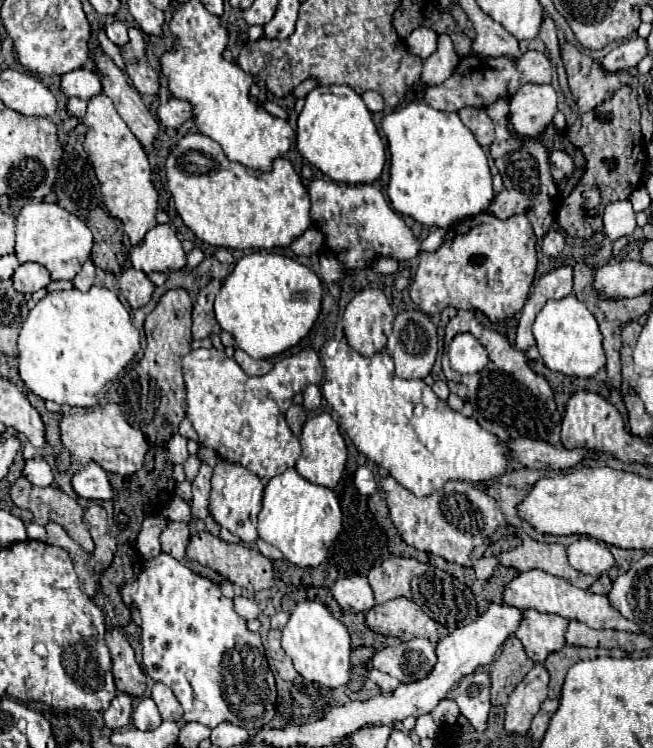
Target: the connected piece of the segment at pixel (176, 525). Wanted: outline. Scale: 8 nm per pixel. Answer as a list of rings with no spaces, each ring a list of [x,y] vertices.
[[[168,522],[166,530],[162,532],[160,536],[160,544],[162,544],[162,552],[174,556],[178,562],[182,562],[184,566],[192,568],[194,572],[214,580],[214,582],[224,582],[226,578],[222,578],[220,574],[212,572],[210,568],[204,568],[200,566],[198,562],[192,562],[188,556],[186,556],[186,546],[188,546],[188,540],[190,540],[190,530],[188,530],[188,524],[184,522]]]

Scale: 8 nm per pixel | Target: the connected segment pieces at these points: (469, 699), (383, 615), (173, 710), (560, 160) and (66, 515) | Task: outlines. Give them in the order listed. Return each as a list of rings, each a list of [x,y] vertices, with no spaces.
[[[482,670],[468,674],[452,690],[452,698],[460,706],[460,712],[476,730],[486,730],[490,712],[490,676]]]
[[[394,598],[386,604],[376,604],[366,612],[366,624],[378,634],[396,636],[402,642],[428,638],[436,644],[442,636],[448,634],[442,624],[426,616],[426,612],[422,612],[422,608],[418,608],[418,604],[408,598]]]
[[[156,682],[154,688],[152,688],[152,700],[156,702],[156,706],[162,714],[162,720],[170,720],[170,722],[180,722],[182,720],[184,710],[182,710],[180,702],[176,700],[174,692],[168,686]]]
[[[556,152],[556,154],[550,154],[550,162],[552,162],[552,170],[554,170],[554,180],[556,184],[560,184],[564,180],[564,176],[572,174],[574,166],[572,164],[572,158],[566,154],[566,152]]]
[[[21,476],[15,484],[18,490],[18,496],[14,498],[16,506],[32,510],[34,522],[42,526],[50,520],[60,524],[74,542],[78,542],[88,554],[92,554],[94,542],[84,522],[84,510],[74,498],[52,486],[48,488],[34,486],[24,476]]]

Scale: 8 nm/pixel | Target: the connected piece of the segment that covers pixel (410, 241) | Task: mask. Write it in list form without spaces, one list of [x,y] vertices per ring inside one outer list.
[[[315,179],[310,188],[312,220],[326,236],[326,248],[344,264],[346,270],[362,270],[370,260],[390,256],[396,260],[412,260],[420,252],[420,242],[386,202],[384,194],[372,184],[338,184]]]

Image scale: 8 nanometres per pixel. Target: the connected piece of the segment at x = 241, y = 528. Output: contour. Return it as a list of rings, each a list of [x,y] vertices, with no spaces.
[[[220,460],[214,466],[214,476],[212,476],[212,494],[210,494],[210,514],[214,520],[222,526],[228,528],[234,536],[238,536],[242,542],[252,544],[258,540],[256,532],[256,518],[262,508],[262,482],[260,478],[246,470],[240,464],[232,464],[226,460]]]

